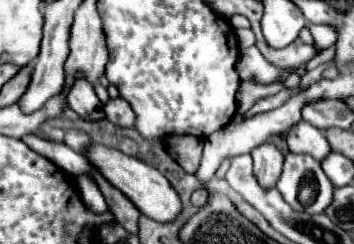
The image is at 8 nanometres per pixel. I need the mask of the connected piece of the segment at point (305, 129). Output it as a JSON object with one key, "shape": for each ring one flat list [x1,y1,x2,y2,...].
{"shape":[[305,120,297,122,287,132,287,144,293,154,309,154,317,162,323,162,331,154,331,146,323,132]]}

